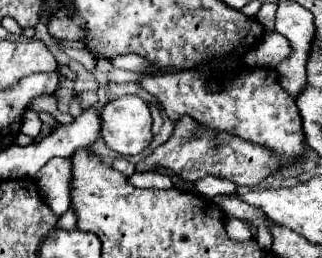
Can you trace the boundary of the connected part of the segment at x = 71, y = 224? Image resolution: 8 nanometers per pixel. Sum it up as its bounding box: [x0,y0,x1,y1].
[56,208,77,230]

